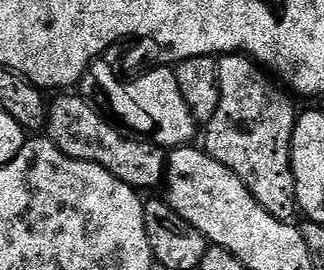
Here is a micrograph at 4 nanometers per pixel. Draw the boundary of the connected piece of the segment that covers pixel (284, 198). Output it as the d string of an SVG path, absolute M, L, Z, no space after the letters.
M226 54L219 59L218 84L218 112L214 112L214 120L207 122L208 131L204 134L207 154L218 160L218 164L226 164L270 216L292 222L298 214L292 171L292 137L298 109L287 98L289 95L247 54Z

